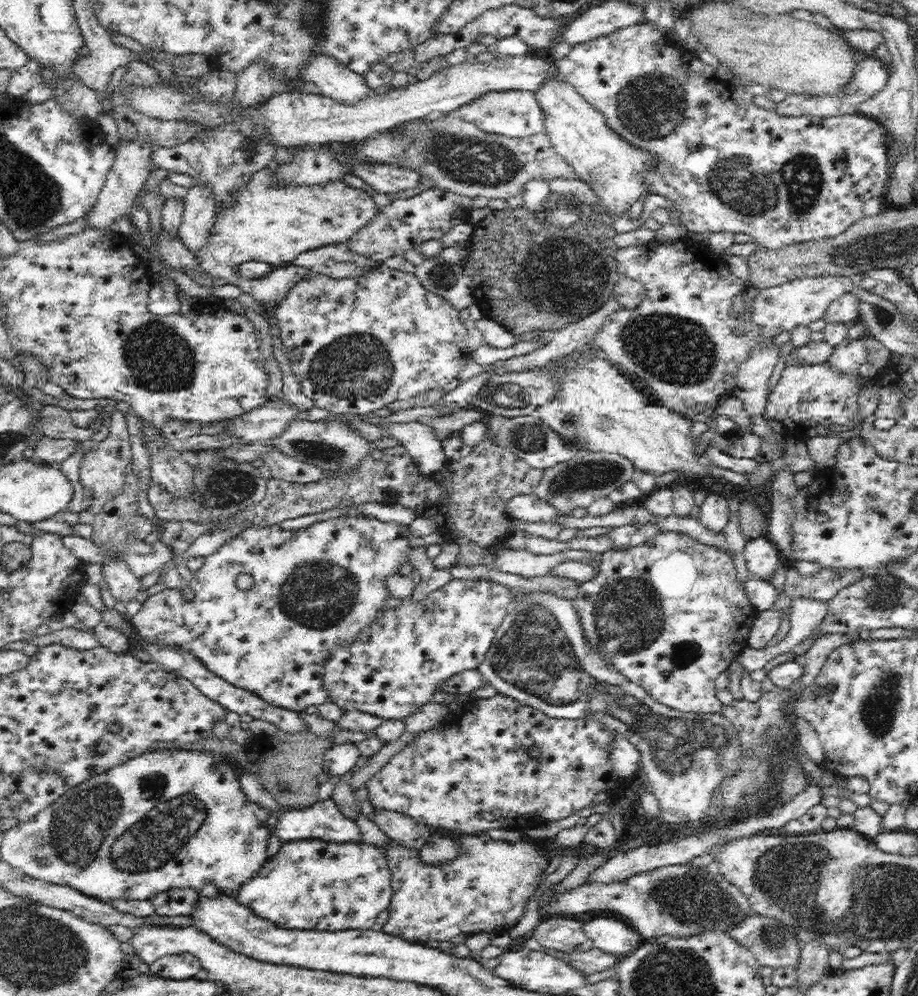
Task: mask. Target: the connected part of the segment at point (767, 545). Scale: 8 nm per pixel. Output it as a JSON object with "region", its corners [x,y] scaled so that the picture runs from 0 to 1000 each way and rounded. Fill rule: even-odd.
{"region":[[[837,536],[813,542],[810,561],[819,578],[839,582],[850,565],[850,552]]]}

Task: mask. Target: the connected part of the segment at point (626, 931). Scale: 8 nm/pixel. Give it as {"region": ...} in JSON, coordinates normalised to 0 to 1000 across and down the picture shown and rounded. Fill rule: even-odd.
{"region":[[[651,921],[638,927],[638,939],[647,944],[647,950],[682,961],[702,945],[698,938],[684,932],[670,922]]]}

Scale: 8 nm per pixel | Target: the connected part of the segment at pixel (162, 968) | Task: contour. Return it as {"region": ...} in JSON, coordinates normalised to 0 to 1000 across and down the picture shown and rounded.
{"region":[[[208,956],[183,957],[163,970],[166,978],[190,983],[211,982],[219,974],[217,963]]]}

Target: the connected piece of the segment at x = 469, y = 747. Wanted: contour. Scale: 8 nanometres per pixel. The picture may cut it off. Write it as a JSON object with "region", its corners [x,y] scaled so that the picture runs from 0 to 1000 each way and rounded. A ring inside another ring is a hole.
{"region":[[[545,696],[526,702],[515,701],[503,708],[501,717],[492,719],[492,713],[490,713],[473,731],[452,738],[447,745],[443,745],[429,757],[414,775],[405,779],[405,782],[400,786],[403,800],[402,809],[436,814],[466,830],[487,831],[500,836],[517,836],[540,833],[540,831],[573,833],[588,826],[614,823],[614,821],[621,821],[623,817],[632,815],[634,811],[644,809],[646,807],[645,801],[649,797],[662,795],[669,789],[678,786],[670,773],[669,764],[667,764],[667,755],[669,755],[669,749],[671,749],[671,741],[676,738],[675,734],[667,733],[658,724],[651,723],[647,718],[629,722],[603,721],[593,717],[585,711],[580,711]]]}

